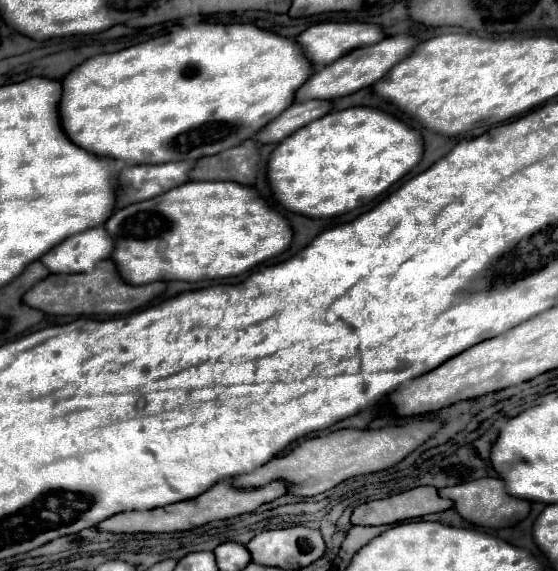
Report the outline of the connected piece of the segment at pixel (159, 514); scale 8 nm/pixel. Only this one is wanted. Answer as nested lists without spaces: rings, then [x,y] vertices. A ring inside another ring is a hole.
[[[271,482],[259,490],[237,490],[229,484],[215,484],[211,490],[207,490],[205,494],[201,494],[195,500],[185,500],[179,504],[169,504],[165,508],[155,508],[155,510],[145,510],[145,512],[123,512],[117,516],[111,516],[109,520],[103,520],[97,530],[103,532],[127,532],[127,534],[135,534],[135,532],[181,532],[181,530],[191,530],[197,526],[203,526],[207,522],[213,520],[227,520],[245,512],[253,512],[257,510],[261,504],[265,502],[273,502],[275,498],[285,494],[285,486],[283,482]]]

